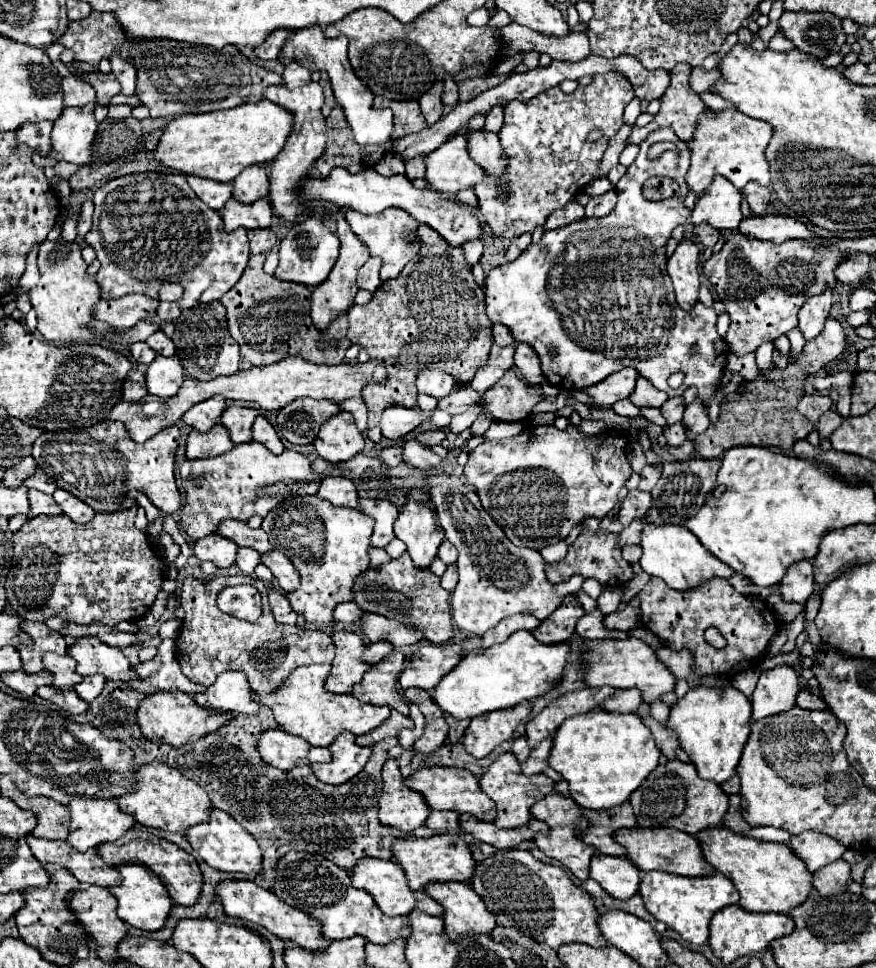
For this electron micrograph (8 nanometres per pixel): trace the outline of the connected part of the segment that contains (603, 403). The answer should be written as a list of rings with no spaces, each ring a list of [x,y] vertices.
[[[622,368],[620,372],[610,374],[610,378],[606,378],[604,382],[598,382],[590,388],[586,388],[584,392],[594,398],[592,402],[600,408],[610,408],[616,400],[628,398],[630,392],[634,390],[634,382],[638,378],[638,372],[634,368]]]

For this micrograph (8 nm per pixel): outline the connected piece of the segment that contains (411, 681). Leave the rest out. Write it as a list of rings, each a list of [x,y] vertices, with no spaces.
[[[458,642],[424,646],[412,656],[398,682],[404,690],[412,686],[434,690],[434,686],[438,686],[438,682],[458,666],[462,656],[464,650]]]

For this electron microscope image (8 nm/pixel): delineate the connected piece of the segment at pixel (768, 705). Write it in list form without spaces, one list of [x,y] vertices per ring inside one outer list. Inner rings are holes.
[[[774,666],[760,674],[758,686],[752,694],[752,720],[790,710],[796,706],[800,692],[800,676],[792,666]]]

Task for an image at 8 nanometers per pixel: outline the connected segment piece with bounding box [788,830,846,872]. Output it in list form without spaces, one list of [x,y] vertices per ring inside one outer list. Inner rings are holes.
[[[802,832],[798,836],[792,836],[788,846],[804,860],[810,872],[820,870],[822,866],[836,862],[846,852],[846,846],[836,842],[834,838],[820,834],[820,832]]]

